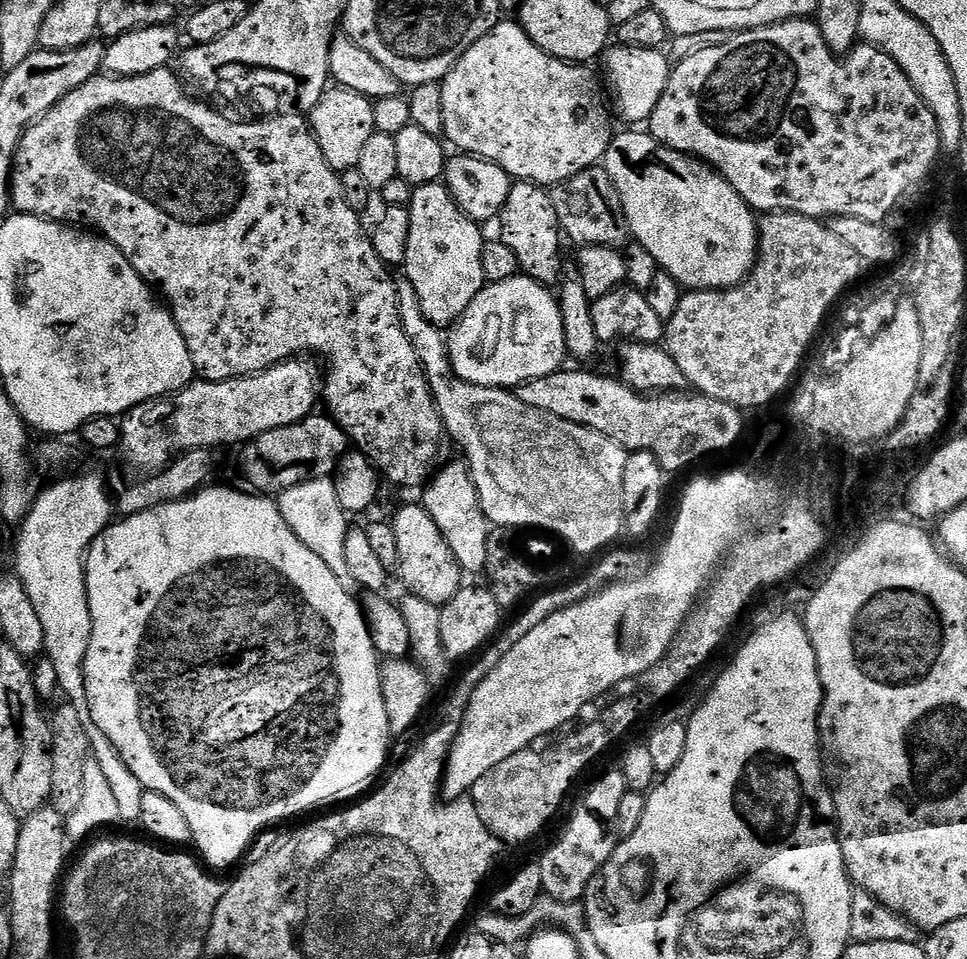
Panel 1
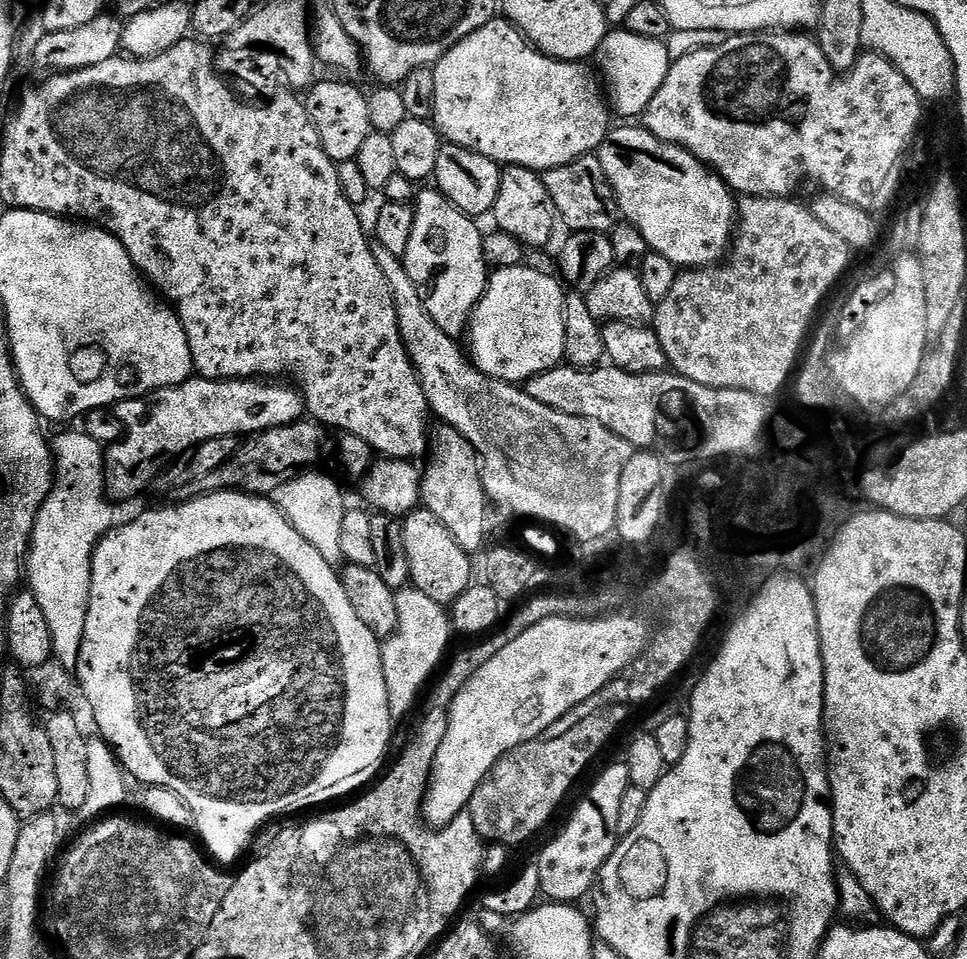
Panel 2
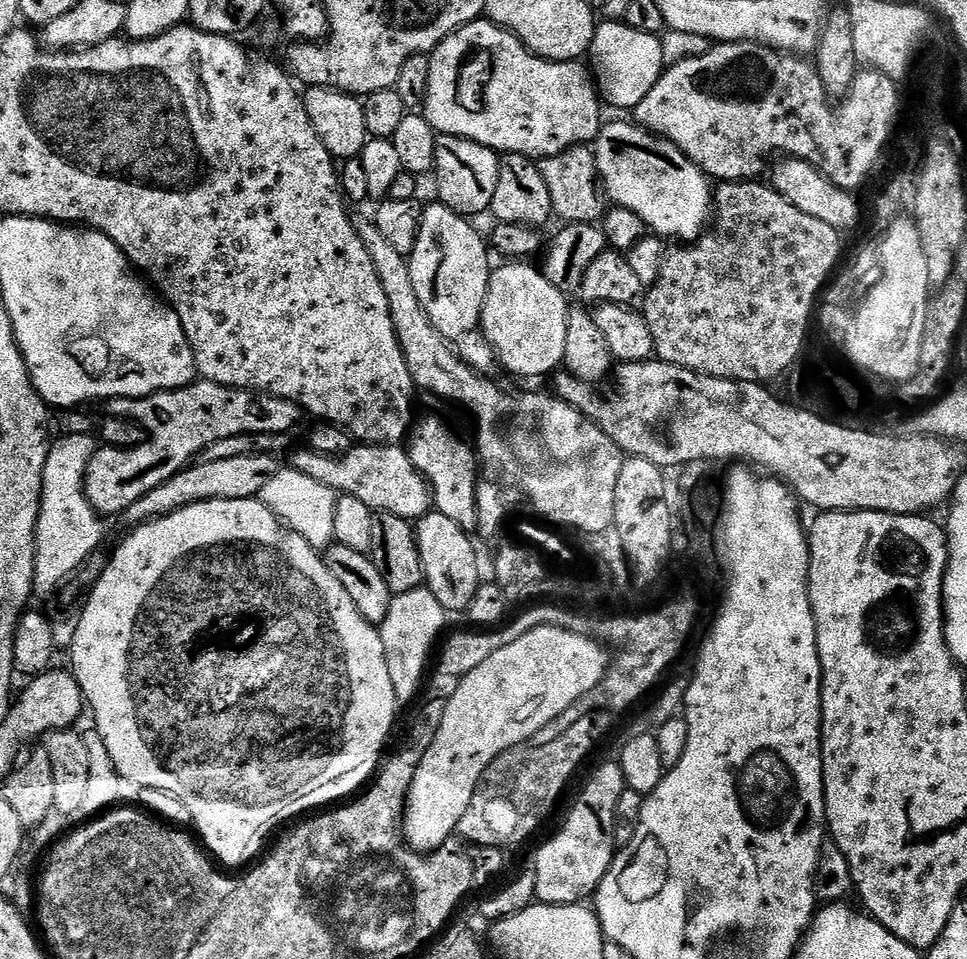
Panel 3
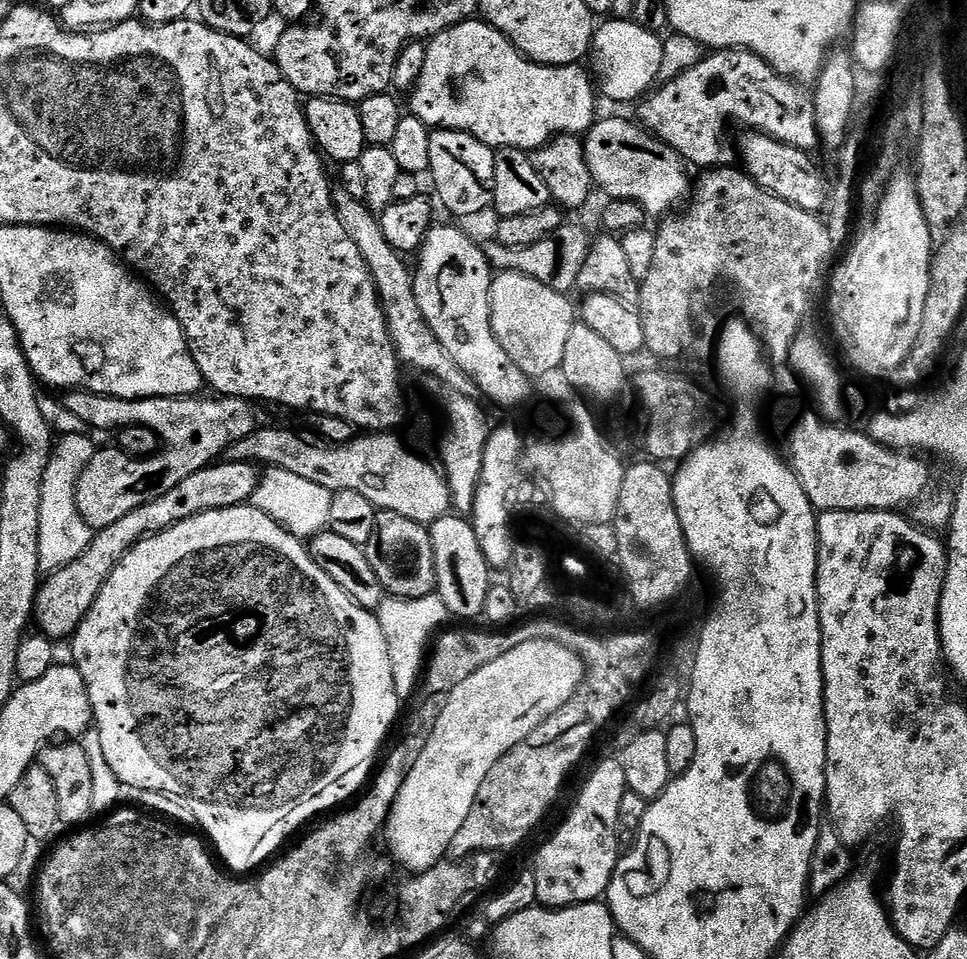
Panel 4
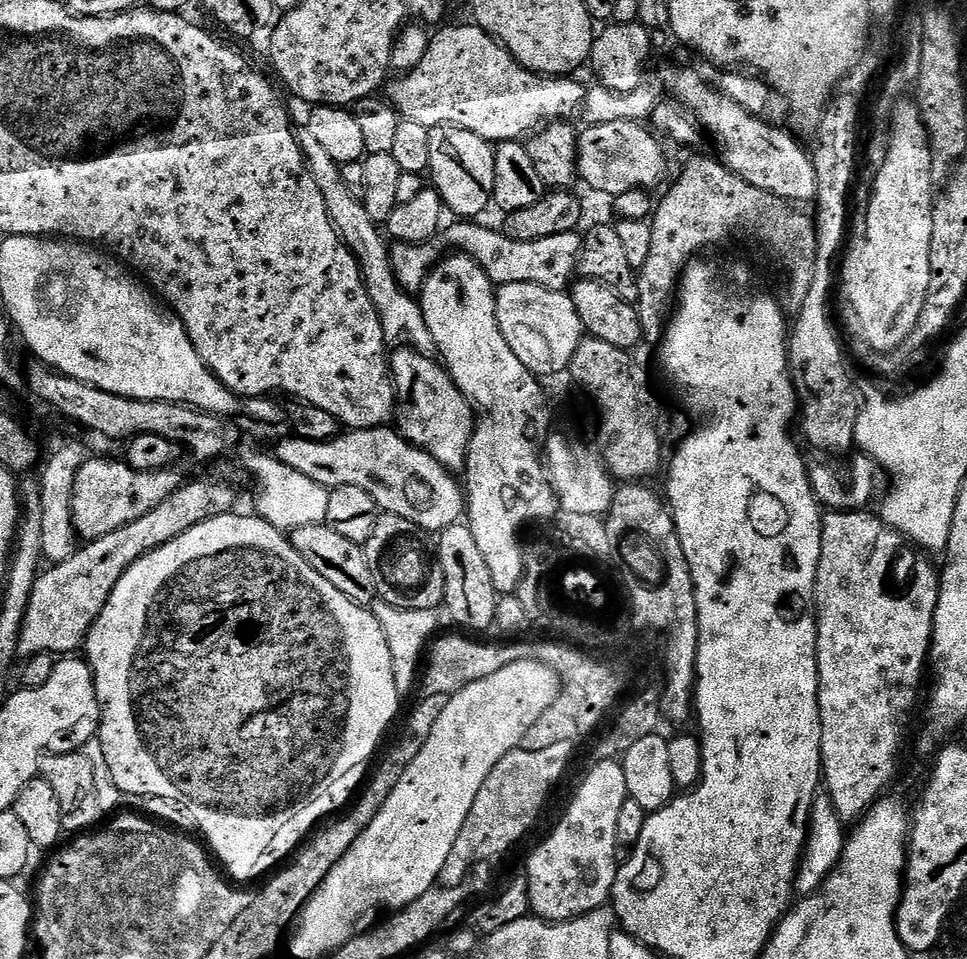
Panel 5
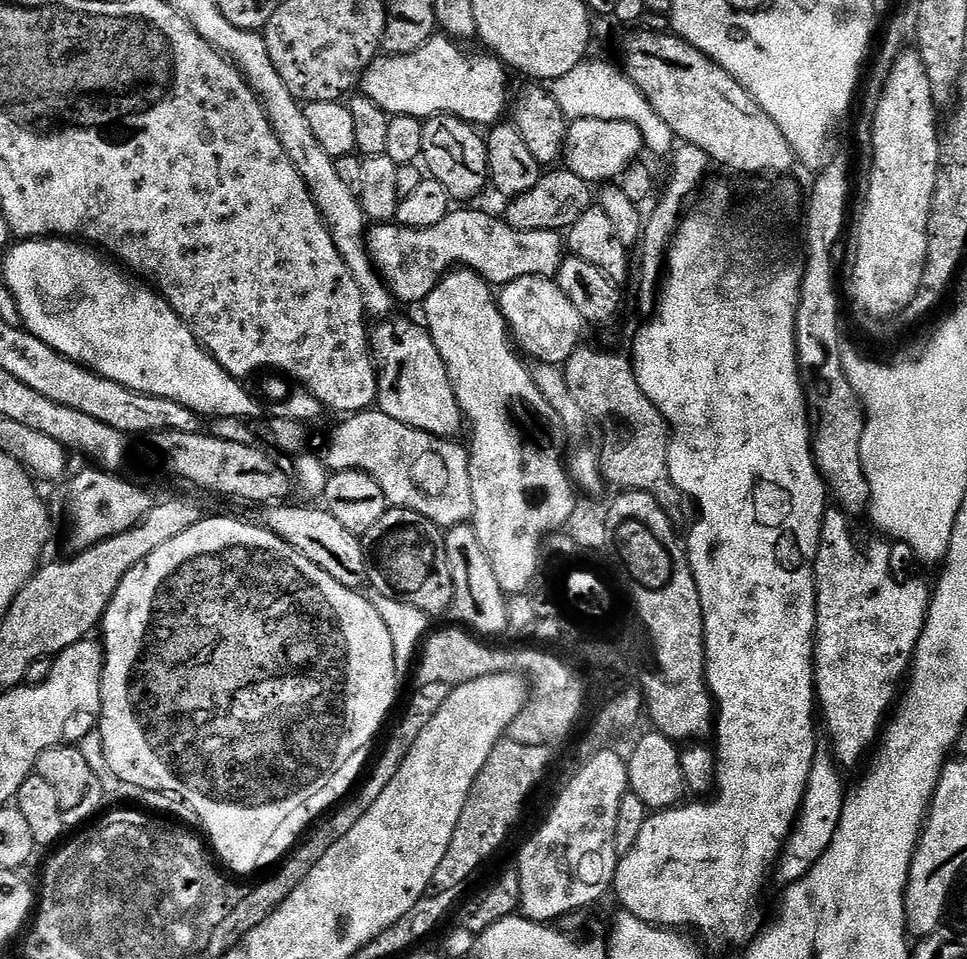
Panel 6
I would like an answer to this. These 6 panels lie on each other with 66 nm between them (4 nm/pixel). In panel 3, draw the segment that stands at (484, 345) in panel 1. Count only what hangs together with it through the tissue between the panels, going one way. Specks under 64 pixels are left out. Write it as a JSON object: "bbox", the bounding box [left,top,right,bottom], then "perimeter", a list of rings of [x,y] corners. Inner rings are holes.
{"bbox":[480,262,569,376],"perimeter":[[[504,262],[493,271],[488,280],[484,305],[480,311],[480,332],[493,350],[499,367],[516,376],[544,376],[555,373],[563,365],[566,350],[566,322],[569,297],[559,292],[539,267],[531,268],[528,262]]]}

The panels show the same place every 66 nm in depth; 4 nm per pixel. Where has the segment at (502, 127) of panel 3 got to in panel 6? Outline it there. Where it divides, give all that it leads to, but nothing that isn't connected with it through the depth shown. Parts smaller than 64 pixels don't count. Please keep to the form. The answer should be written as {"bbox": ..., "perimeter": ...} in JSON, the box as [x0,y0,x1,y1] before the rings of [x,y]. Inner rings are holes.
{"bbox":[362,35,510,126],"perimeter":[[[433,35],[416,52],[410,52],[407,56],[395,54],[381,54],[372,63],[362,77],[362,92],[382,110],[388,112],[389,117],[413,116],[425,121],[430,116],[457,116],[459,120],[465,120],[467,124],[481,126],[495,126],[501,123],[503,114],[510,104],[510,92],[508,96],[508,76],[510,72],[505,65],[501,64],[495,56],[483,54],[484,56],[467,56],[457,41],[443,35]]]}

